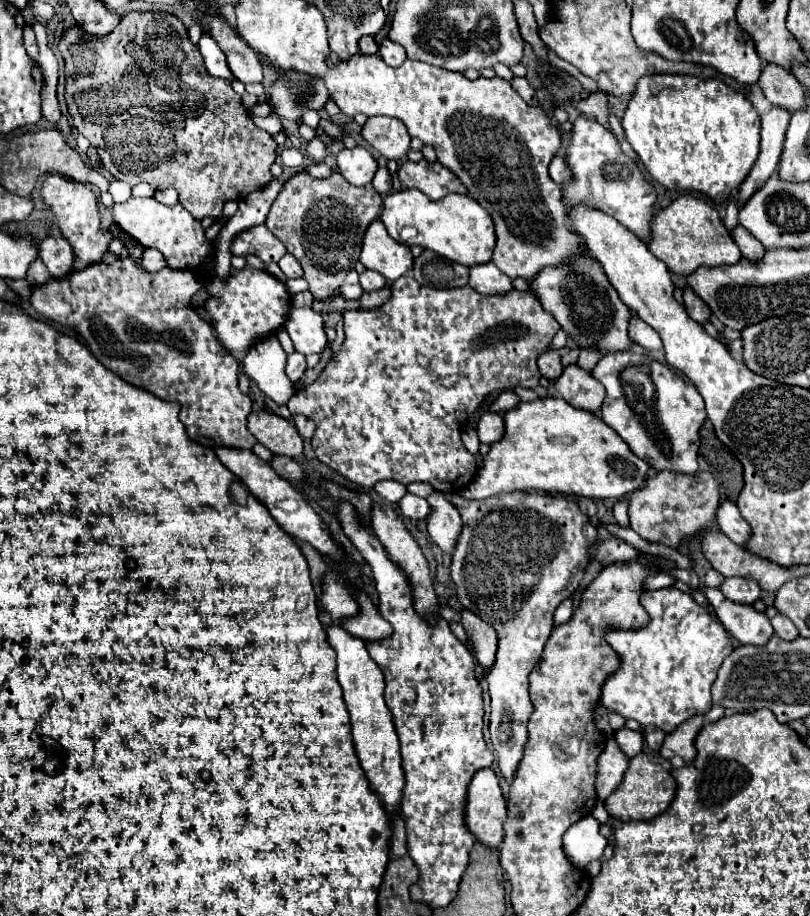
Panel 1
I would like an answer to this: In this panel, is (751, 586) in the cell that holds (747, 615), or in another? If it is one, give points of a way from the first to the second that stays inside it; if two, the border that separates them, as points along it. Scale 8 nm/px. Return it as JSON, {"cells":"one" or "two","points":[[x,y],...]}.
{"cells":"two","points":[[718,589],[721,589],[721,592],[728,599],[730,599],[730,601],[735,601],[736,603],[741,603],[744,605],[753,605]]}

